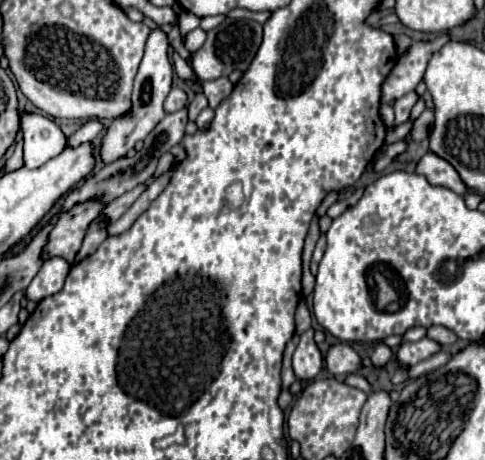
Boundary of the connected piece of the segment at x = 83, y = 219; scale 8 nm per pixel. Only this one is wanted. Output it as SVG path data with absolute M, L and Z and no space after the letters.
M88 199L84 203L76 203L68 211L60 211L52 231L48 233L48 241L42 247L42 261L64 257L70 265L74 265L74 257L82 247L88 225L98 219L102 211L104 203L100 199Z

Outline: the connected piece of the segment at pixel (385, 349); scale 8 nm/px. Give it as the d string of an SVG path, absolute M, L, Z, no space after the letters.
M378 343L376 345L376 349L374 349L374 353L372 353L372 357L370 357L370 361L372 361L372 367L376 367L376 369L382 369L390 359L392 359L392 349L386 345L386 343Z

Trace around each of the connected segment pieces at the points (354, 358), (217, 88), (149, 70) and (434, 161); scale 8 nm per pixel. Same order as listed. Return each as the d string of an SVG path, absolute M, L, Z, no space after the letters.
M338 343L338 345L330 347L330 351L326 355L326 367L334 375L358 373L362 369L362 359L350 345Z
M220 77L220 79L214 79L214 81L208 81L208 83L204 83L204 81L200 81L202 83L202 89L204 89L204 95L208 97L208 101L210 101L210 107L212 109L216 109L230 93L232 93L232 89L234 89L234 85L230 83L230 79L228 77Z
M152 29L150 37L146 41L146 49L144 49L144 57L140 61L136 79L134 79L134 93L132 93L132 111L120 119L114 119L108 125L108 131L98 147L98 153L102 157L104 163L112 163L120 157L124 157L138 141L146 139L146 135L162 121L162 117L166 115L162 109L162 103L170 91L172 85L172 65L168 61L168 35L160 29Z
M428 151L418 163L416 163L416 173L424 175L432 185L440 185L440 187L448 187L452 191L456 191L458 195L466 193L466 185L462 183L460 175L456 173L456 169L442 157L438 157L436 153Z

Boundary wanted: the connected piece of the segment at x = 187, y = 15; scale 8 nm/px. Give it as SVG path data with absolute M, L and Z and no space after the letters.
M182 11L182 13L178 15L178 27L180 27L180 33L182 33L182 35L186 35L186 33L192 31L192 29L196 29L198 25L200 25L200 17L192 15L190 11Z

